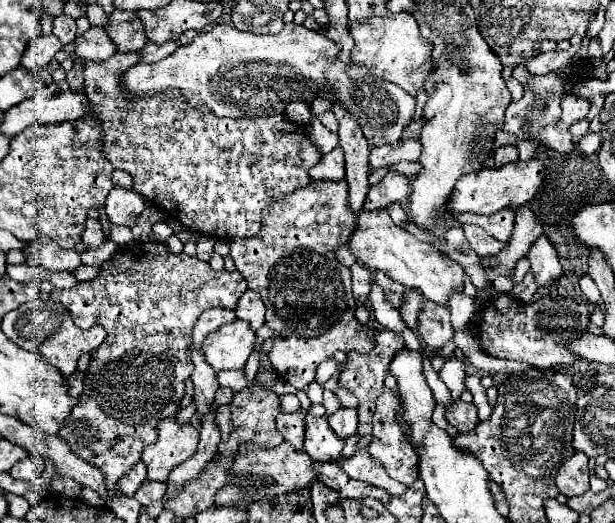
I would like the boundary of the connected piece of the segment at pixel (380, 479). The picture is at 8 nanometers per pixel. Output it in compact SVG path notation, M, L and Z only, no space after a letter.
M359 449L353 457L339 457L337 465L341 467L341 471L345 471L351 479L359 479L365 481L373 487L381 487L385 489L389 495L399 497L401 493L405 493L405 485L401 485L399 481L393 481L383 469L381 465L377 465L377 461L373 461L367 453L367 449Z

